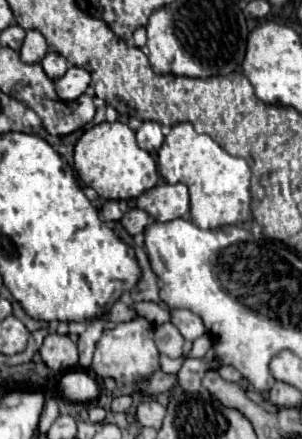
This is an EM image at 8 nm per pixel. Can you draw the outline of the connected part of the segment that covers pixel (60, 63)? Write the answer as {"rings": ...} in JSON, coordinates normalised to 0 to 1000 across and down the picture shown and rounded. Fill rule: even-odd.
{"rings":[[[166,116],[166,121],[139,134],[139,153],[146,153],[146,162],[152,162],[152,171],[159,171],[166,180],[192,180],[192,175],[205,175],[205,171],[225,162],[225,139],[219,139],[205,125]]]}

